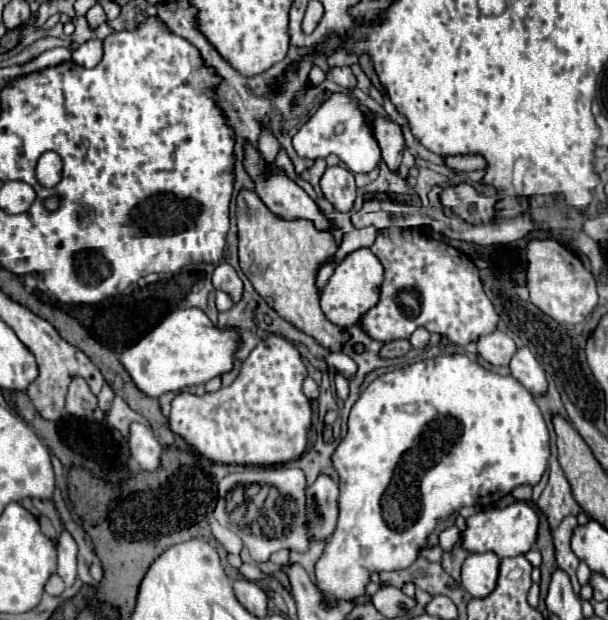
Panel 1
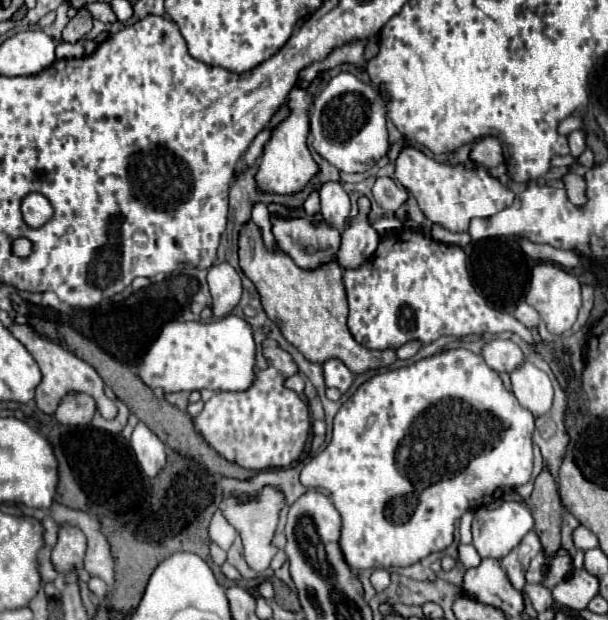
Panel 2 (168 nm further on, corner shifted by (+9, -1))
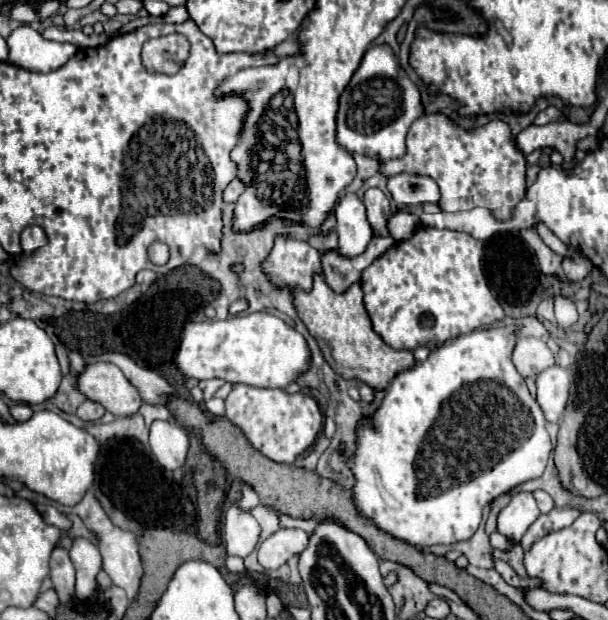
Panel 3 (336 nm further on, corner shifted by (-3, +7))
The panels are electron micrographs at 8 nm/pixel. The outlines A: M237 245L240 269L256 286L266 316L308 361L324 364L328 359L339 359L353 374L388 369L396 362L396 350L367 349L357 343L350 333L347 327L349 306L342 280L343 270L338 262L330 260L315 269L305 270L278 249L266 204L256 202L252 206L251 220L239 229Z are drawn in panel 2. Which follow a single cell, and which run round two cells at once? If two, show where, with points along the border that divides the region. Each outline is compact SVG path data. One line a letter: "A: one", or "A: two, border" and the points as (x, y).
A: two, border (251, 219), (260, 229), (264, 245), (270, 249), (277, 249)

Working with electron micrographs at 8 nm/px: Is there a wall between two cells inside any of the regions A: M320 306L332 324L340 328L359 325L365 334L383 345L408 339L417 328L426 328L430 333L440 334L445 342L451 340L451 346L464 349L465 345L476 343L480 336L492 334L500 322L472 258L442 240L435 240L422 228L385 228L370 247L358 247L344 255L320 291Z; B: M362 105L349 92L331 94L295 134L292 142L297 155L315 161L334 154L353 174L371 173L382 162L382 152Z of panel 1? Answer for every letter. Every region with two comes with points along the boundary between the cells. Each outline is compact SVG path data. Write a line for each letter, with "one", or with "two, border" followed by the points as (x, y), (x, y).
A: two, border (370, 247), (382, 265), (383, 278), (376, 302), (356, 321), (357, 324)
B: one

